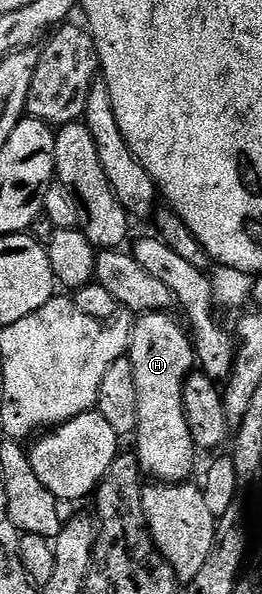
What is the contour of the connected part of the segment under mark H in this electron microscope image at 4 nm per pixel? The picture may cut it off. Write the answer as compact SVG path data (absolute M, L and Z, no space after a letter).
M150 311L134 322L127 357L135 369L135 393L139 393L139 421L135 454L146 476L163 483L184 483L193 471L195 446L184 413L185 378L195 367L190 332L165 311Z

